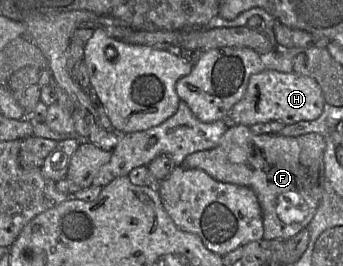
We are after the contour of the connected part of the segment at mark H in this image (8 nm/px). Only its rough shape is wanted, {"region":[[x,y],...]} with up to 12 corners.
{"region":[[265,69],[227,119],[247,127],[317,119],[313,78]]}

